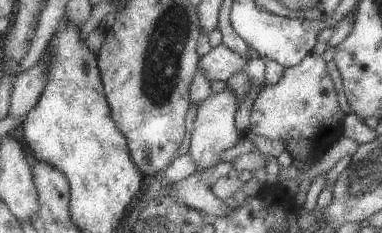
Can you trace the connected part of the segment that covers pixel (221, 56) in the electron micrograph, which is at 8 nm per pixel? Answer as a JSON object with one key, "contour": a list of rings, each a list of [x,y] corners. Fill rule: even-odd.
{"contour":[[[221,43],[209,54],[201,57],[200,69],[205,72],[209,82],[224,81],[227,83],[233,74],[246,70],[249,64],[250,60],[245,60],[241,54],[237,54],[235,50]]]}

